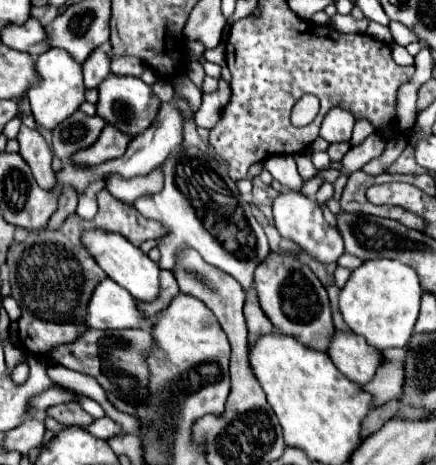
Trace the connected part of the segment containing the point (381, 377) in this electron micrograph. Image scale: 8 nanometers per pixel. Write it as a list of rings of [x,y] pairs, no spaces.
[[[384,362],[376,374],[376,378],[362,386],[366,392],[374,396],[374,406],[380,406],[388,400],[398,400],[404,382],[404,366],[402,362]]]

